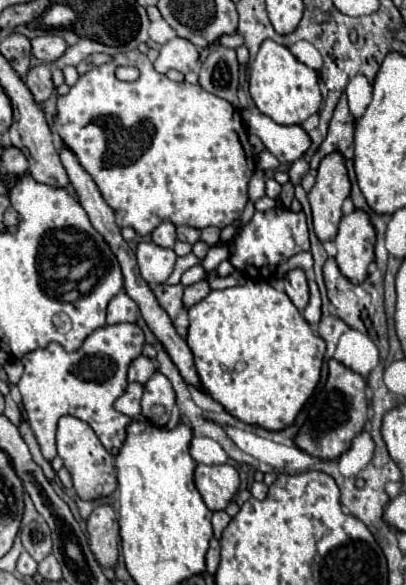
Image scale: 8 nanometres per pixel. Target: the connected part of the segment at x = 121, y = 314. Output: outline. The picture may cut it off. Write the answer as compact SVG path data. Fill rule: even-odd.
M120 291L112 301L108 303L108 317L106 321L110 325L114 323L134 323L136 321L136 303L128 297L126 291Z

